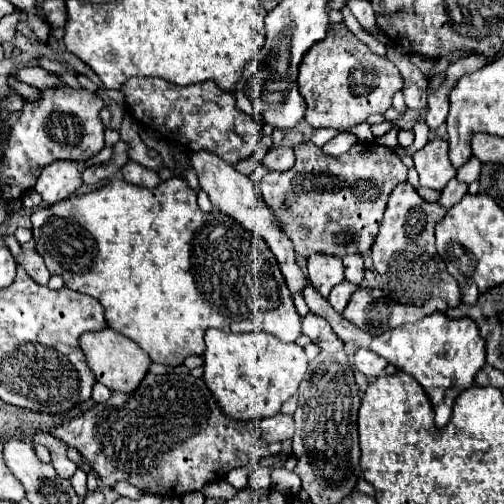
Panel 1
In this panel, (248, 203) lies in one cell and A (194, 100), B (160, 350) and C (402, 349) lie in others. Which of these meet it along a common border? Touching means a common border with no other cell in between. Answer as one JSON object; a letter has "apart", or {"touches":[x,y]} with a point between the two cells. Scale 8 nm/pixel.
{"A":{"touches":[213,153]},"B":{"touches":[268,247]},"C":{"touches":[304,285]}}

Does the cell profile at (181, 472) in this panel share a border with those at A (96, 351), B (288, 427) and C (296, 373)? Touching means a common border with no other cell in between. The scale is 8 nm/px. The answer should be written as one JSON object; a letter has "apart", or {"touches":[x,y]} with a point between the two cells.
{"A":{"touches":[133,389]},"B":{"touches":[261,437]},"C":{"touches":[218,402]}}

